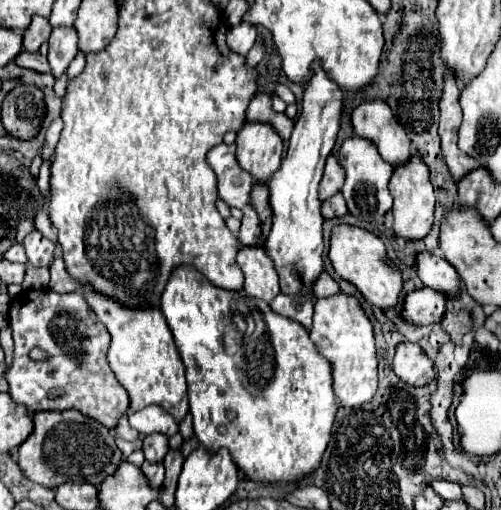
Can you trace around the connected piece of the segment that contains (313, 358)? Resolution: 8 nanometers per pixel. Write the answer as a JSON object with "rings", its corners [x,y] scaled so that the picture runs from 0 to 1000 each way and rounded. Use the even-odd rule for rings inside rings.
{"rings":[[[379,520],[343,535],[319,606],[371,716],[379,810],[399,873],[419,892],[455,880],[483,931],[519,951],[595,947],[627,931],[659,869],[675,790],[663,771],[659,712],[631,688],[615,649],[599,633],[551,618],[535,594],[495,582],[487,571],[447,571],[419,559]]]}

